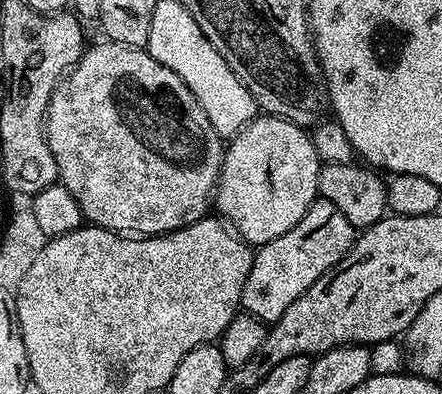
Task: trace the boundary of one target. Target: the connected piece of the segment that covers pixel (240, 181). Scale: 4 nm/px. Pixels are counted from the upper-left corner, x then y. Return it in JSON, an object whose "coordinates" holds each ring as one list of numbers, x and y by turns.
{"coordinates":[[258,115,245,129,240,129,228,142,223,153,221,171,215,190,215,209,235,230,238,237,250,246,266,245,279,235,287,235,303,215,318,200,319,175,322,159,315,151,313,138,302,126,284,121,282,117]]}

